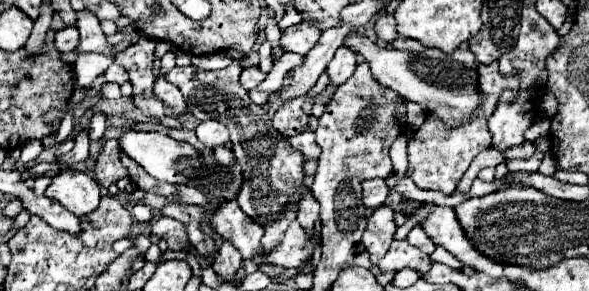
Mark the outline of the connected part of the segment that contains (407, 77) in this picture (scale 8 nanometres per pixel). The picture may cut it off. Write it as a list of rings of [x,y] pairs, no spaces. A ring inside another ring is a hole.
[[[361,32],[349,34],[345,46],[365,58],[373,78],[379,84],[399,92],[405,100],[417,102],[425,112],[437,114],[447,126],[461,126],[483,102],[483,96],[477,88],[477,60],[469,50],[455,50],[453,54],[445,54],[435,48],[423,50],[419,54],[387,50],[365,38]]]

